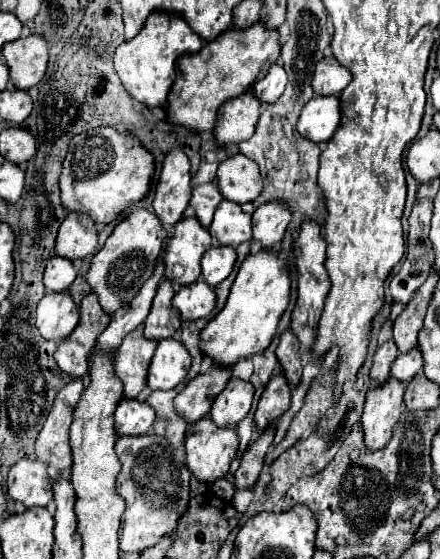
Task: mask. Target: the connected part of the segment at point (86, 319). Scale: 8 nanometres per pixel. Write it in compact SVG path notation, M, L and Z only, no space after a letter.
M93 292L83 298L79 312L81 312L81 318L79 318L77 328L55 350L57 366L73 378L87 376L87 372L89 372L87 358L97 342L97 336L109 324L109 314L105 314L101 310L97 296Z

